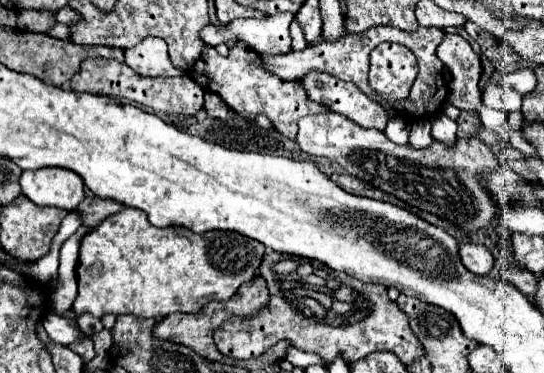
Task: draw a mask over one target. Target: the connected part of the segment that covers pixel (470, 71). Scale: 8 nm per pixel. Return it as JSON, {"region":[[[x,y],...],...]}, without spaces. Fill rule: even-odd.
{"region":[[[444,34],[444,40],[438,46],[438,58],[454,78],[448,102],[460,110],[478,110],[482,104],[482,94],[478,90],[482,66],[470,42],[460,34]]]}

